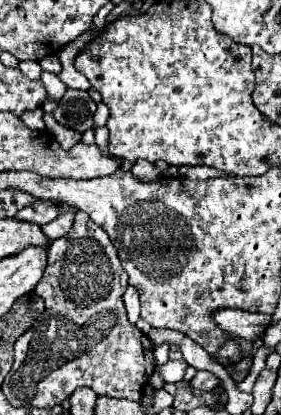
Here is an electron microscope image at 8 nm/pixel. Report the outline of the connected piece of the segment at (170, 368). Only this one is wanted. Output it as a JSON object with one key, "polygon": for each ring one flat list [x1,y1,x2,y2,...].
{"polygon":[[184,359,164,363,162,366,156,366,155,370,159,372,160,377,166,381,166,383,176,383,176,381,182,381,184,377,184,369,186,369,186,361]]}

